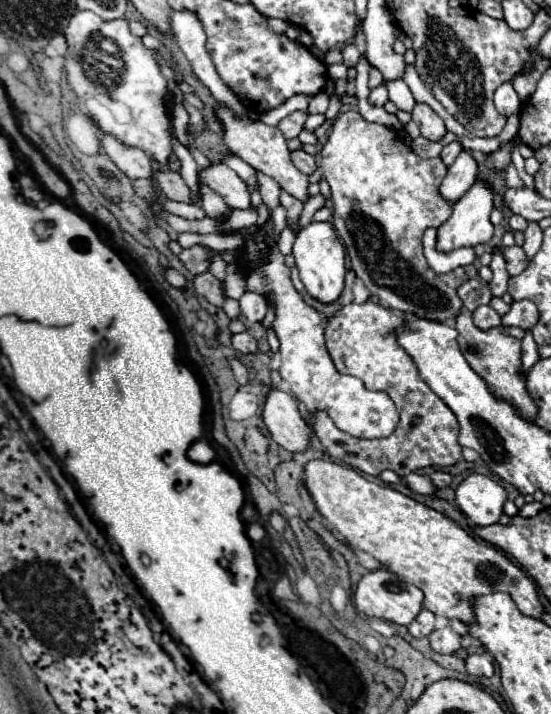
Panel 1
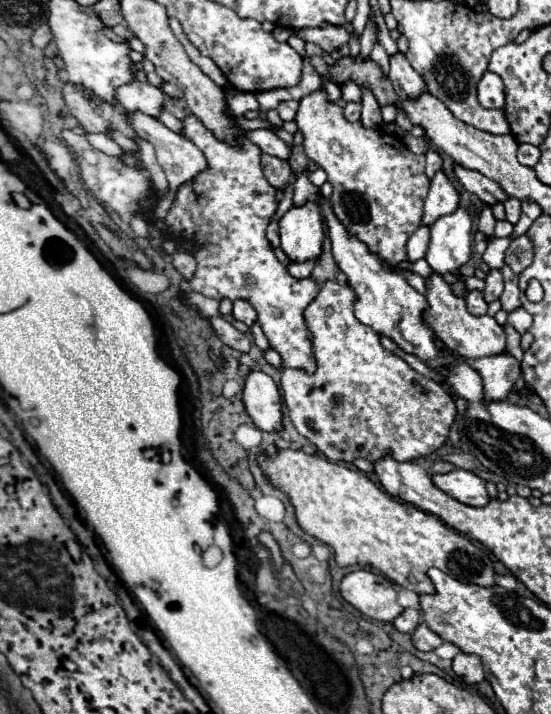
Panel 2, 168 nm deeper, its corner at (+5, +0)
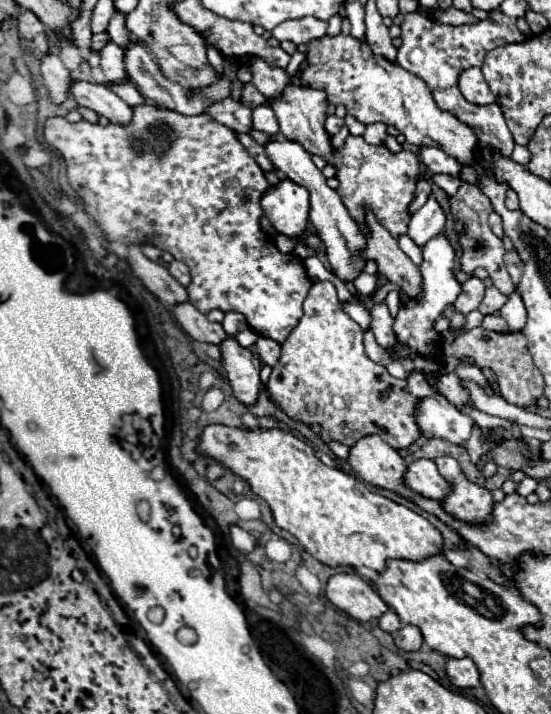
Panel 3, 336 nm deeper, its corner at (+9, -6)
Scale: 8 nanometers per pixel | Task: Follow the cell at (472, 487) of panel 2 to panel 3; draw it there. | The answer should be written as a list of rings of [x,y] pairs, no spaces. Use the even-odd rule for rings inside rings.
[[[426,458],[408,464],[406,484],[414,492],[426,498],[434,498],[434,500],[440,500],[444,498],[444,494],[448,494],[448,482],[440,478],[440,472],[436,470],[434,460],[426,460]]]

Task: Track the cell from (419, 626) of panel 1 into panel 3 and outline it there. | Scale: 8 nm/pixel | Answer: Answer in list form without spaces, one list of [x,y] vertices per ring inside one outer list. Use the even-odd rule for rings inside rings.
[[[388,610],[386,614],[382,614],[382,618],[378,620],[378,624],[380,624],[380,628],[382,630],[386,630],[386,632],[398,632],[400,630],[400,626],[402,626],[402,622],[400,622],[400,618],[398,618],[398,614],[394,612],[394,610]]]

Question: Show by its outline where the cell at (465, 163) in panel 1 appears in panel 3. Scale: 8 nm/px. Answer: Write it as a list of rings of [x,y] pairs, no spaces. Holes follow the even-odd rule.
[[[430,194],[428,202],[412,214],[412,220],[408,224],[408,236],[418,244],[424,246],[432,236],[440,234],[444,230],[446,216],[434,194]]]

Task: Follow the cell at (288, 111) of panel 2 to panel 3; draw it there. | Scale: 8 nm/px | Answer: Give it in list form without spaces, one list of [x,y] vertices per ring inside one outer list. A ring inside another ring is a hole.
[[[252,60],[250,62],[252,72],[252,84],[260,90],[260,94],[272,102],[272,98],[280,98],[284,94],[284,86],[288,84],[288,76],[284,70],[268,66],[264,60]]]

